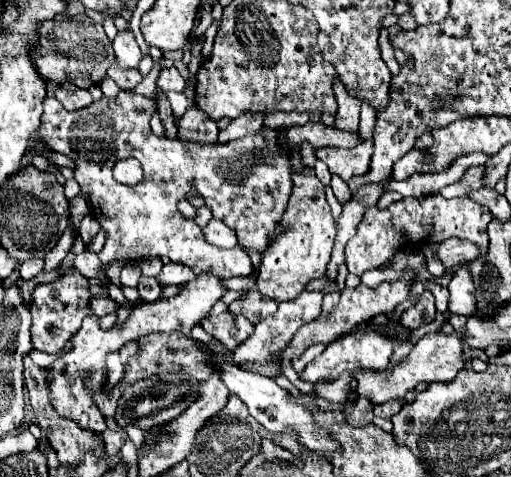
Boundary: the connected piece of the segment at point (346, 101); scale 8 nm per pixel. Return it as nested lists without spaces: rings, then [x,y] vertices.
[[[334,78],[334,96],[336,96],[336,102],[338,102],[334,126],[342,128],[342,130],[358,130],[360,98],[350,94],[340,78]]]

